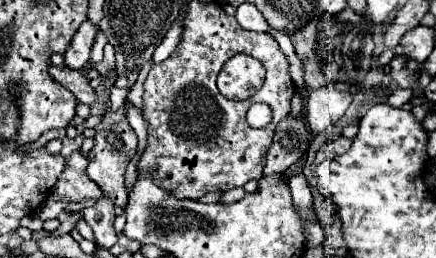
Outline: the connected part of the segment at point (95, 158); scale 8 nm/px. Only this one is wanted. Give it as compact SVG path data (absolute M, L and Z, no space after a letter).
M106 109L102 123L96 127L96 135L94 135L94 149L90 151L92 161L88 165L88 177L92 181L98 183L98 187L104 191L104 195L118 207L126 207L126 199L128 199L128 191L124 185L124 171L130 163L130 159L136 153L136 135L134 131L130 131L130 127L126 127L126 119L122 119L122 109L118 109L116 113L112 113L112 109Z

